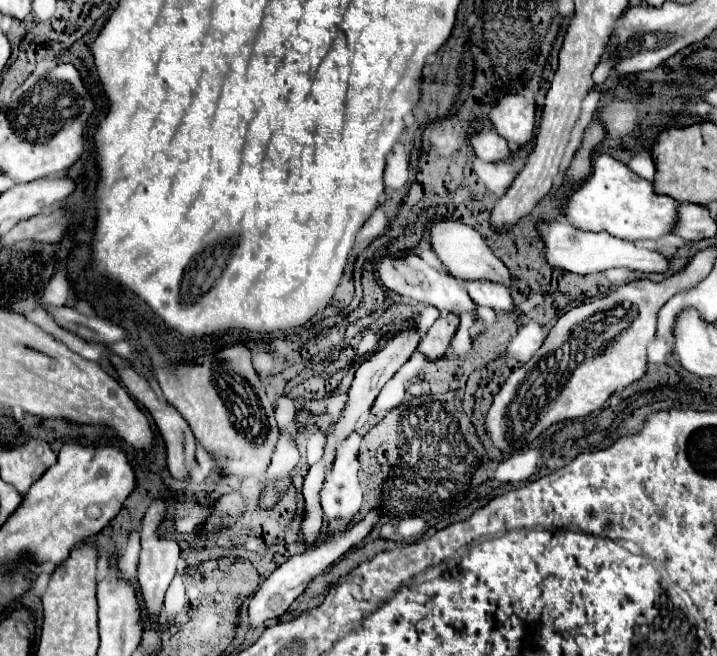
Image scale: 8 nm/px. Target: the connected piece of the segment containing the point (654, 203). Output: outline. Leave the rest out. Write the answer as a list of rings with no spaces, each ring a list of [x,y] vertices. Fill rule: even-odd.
[[[598,154],[592,160],[592,174],[566,198],[562,214],[578,230],[608,232],[622,240],[653,241],[658,251],[661,238],[672,232],[676,208],[678,202],[656,194],[652,182],[640,178],[610,154]]]

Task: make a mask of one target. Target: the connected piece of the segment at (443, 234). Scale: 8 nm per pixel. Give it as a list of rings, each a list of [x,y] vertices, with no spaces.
[[[440,218],[434,220],[428,226],[428,242],[434,250],[434,254],[440,258],[440,262],[450,270],[454,278],[458,278],[458,283],[464,287],[464,282],[472,280],[492,280],[492,282],[502,282],[506,286],[512,284],[508,268],[494,256],[494,252],[488,248],[484,238],[472,228],[462,224],[460,220],[450,220],[450,218]]]

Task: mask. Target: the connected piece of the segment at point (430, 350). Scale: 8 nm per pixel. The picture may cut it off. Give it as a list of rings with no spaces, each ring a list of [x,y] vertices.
[[[448,314],[448,316],[440,316],[432,328],[428,330],[428,334],[420,340],[418,344],[418,350],[430,358],[430,360],[436,360],[436,358],[442,358],[446,354],[446,350],[450,348],[450,342],[458,330],[458,324],[460,324],[460,318],[456,314]]]

